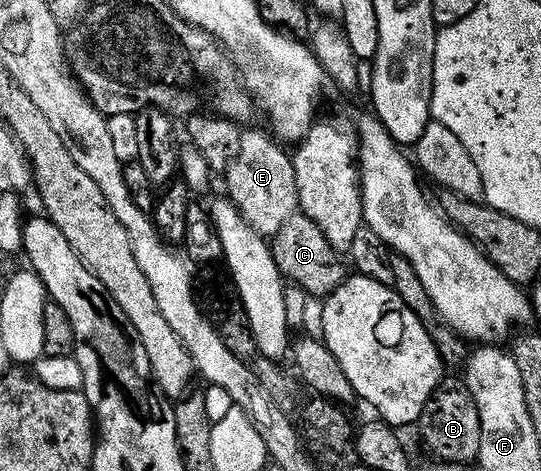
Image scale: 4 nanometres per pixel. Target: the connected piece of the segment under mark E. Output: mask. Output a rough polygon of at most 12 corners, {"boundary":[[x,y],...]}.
{"boundary":[[243,131],[225,195],[264,238],[299,211],[291,153]]}

